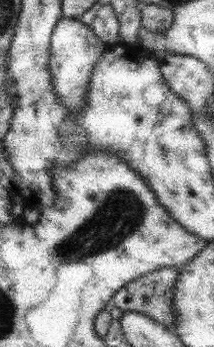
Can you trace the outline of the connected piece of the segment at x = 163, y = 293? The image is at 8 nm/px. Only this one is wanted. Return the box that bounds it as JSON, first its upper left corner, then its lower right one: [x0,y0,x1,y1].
[111,266,179,328]

